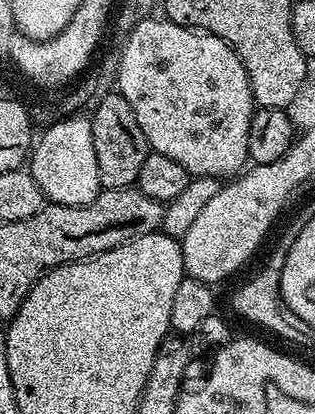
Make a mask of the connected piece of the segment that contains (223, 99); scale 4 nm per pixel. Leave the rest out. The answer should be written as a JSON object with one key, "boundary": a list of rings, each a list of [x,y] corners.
{"boundary":[[[165,18],[156,19],[140,22],[121,45],[117,91],[126,99],[128,106],[132,106],[132,114],[136,114],[136,122],[140,130],[144,130],[144,138],[151,149],[180,162],[191,177],[226,178],[241,173],[248,160],[248,132],[256,105],[240,58],[219,36],[197,28],[185,28]]]}

